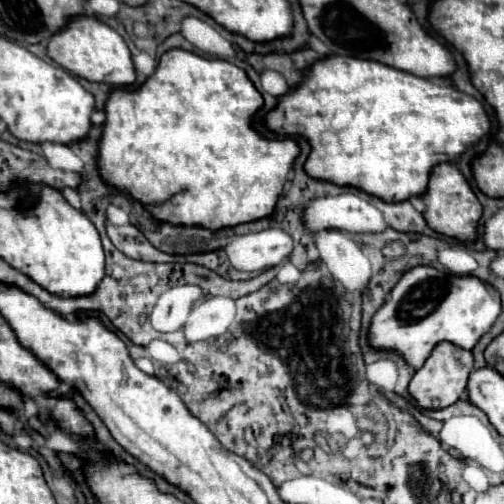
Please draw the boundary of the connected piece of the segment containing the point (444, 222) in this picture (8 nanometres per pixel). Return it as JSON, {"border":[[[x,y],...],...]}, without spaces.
{"border":[[[441,163],[433,169],[431,181],[429,181],[429,191],[423,195],[423,199],[427,203],[425,219],[433,231],[447,235],[447,237],[455,237],[465,243],[473,243],[477,239],[483,205],[477,199],[469,181],[461,175],[461,171],[453,163]]]}

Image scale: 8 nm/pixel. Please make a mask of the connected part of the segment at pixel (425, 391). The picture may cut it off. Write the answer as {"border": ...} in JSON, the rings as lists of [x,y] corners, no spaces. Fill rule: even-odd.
{"border":[[[443,341],[431,351],[425,365],[419,371],[415,371],[415,375],[413,375],[411,383],[409,383],[409,395],[417,401],[419,407],[423,407],[427,411],[445,409],[445,407],[453,405],[461,397],[471,371],[473,371],[471,351],[465,351],[461,347],[455,347],[453,343]]]}

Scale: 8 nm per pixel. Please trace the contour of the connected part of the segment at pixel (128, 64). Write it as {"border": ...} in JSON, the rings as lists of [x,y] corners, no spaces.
{"border":[[[81,15],[77,19],[71,19],[63,31],[53,35],[49,39],[47,53],[55,63],[65,67],[69,73],[73,73],[81,79],[87,79],[91,83],[129,87],[137,79],[133,57],[129,53],[129,47],[123,41],[123,37],[115,29],[111,29],[109,25],[97,21],[89,15],[85,15],[85,17]]]}

